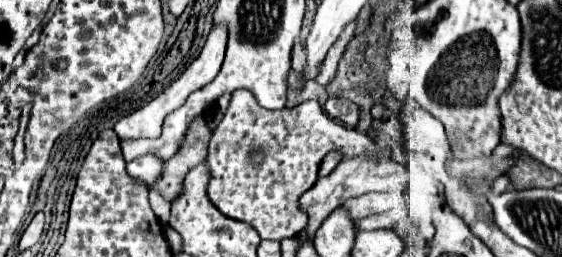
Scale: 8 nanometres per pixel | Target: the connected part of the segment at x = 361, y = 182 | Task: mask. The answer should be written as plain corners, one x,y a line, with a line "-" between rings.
378,148
378,150
384,156
384,162
374,162
364,156
342,160
330,176
320,178
314,184
314,188
310,188
306,194
302,194
302,210
306,210
310,216
308,226
306,226
306,232
310,236
314,236
314,232
322,226
322,220
326,220
326,216
330,216
330,212
334,212
334,208
338,208
352,196
360,196
366,192
406,192
406,188
408,188
406,186
406,168
402,164
396,164
388,156
388,152
384,152
382,148

